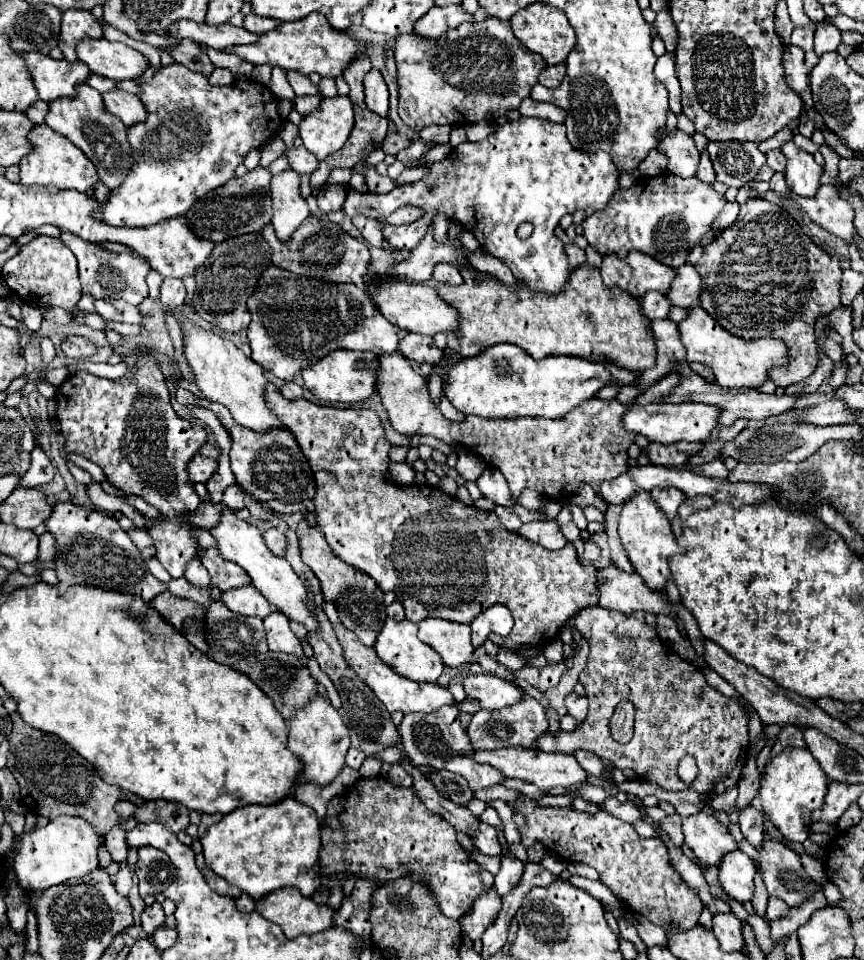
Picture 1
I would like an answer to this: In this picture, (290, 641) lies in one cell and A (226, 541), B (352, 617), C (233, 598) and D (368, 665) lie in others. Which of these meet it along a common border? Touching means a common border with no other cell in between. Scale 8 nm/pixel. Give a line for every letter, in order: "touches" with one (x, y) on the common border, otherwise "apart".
A: touches (284, 614)
B: apart
C: touches (269, 614)
D: apart

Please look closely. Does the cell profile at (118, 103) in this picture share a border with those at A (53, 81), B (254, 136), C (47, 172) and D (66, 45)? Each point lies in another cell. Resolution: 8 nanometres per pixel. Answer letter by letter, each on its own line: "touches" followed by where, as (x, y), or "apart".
A: apart
B: touches (145, 110)
C: apart
D: apart

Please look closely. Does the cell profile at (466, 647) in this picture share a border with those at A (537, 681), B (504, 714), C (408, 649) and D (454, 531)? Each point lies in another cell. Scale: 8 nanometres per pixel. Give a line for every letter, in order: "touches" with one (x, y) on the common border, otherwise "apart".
A: apart
B: apart
C: touches (429, 646)
D: touches (445, 620)

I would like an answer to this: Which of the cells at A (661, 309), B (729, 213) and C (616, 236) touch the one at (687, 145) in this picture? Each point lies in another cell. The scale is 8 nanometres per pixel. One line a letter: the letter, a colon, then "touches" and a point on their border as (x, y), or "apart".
A: apart
B: apart
C: touches (680, 176)

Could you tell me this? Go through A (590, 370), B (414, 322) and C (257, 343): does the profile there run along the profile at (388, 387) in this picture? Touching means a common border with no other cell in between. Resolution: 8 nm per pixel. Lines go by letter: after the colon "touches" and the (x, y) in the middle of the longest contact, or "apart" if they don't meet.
A: touches (531, 416)
B: apart
C: touches (388, 353)

